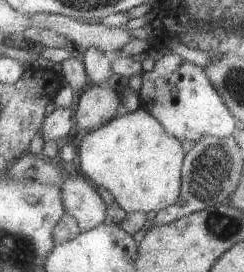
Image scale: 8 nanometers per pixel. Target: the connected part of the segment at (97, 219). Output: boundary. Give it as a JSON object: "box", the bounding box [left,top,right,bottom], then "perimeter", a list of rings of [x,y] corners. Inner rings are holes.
{"box":[61,174,107,231],"perimeter":[[[84,174],[73,176],[61,184],[66,212],[80,221],[83,231],[91,230],[105,222],[107,204],[97,192],[96,185]]]}

